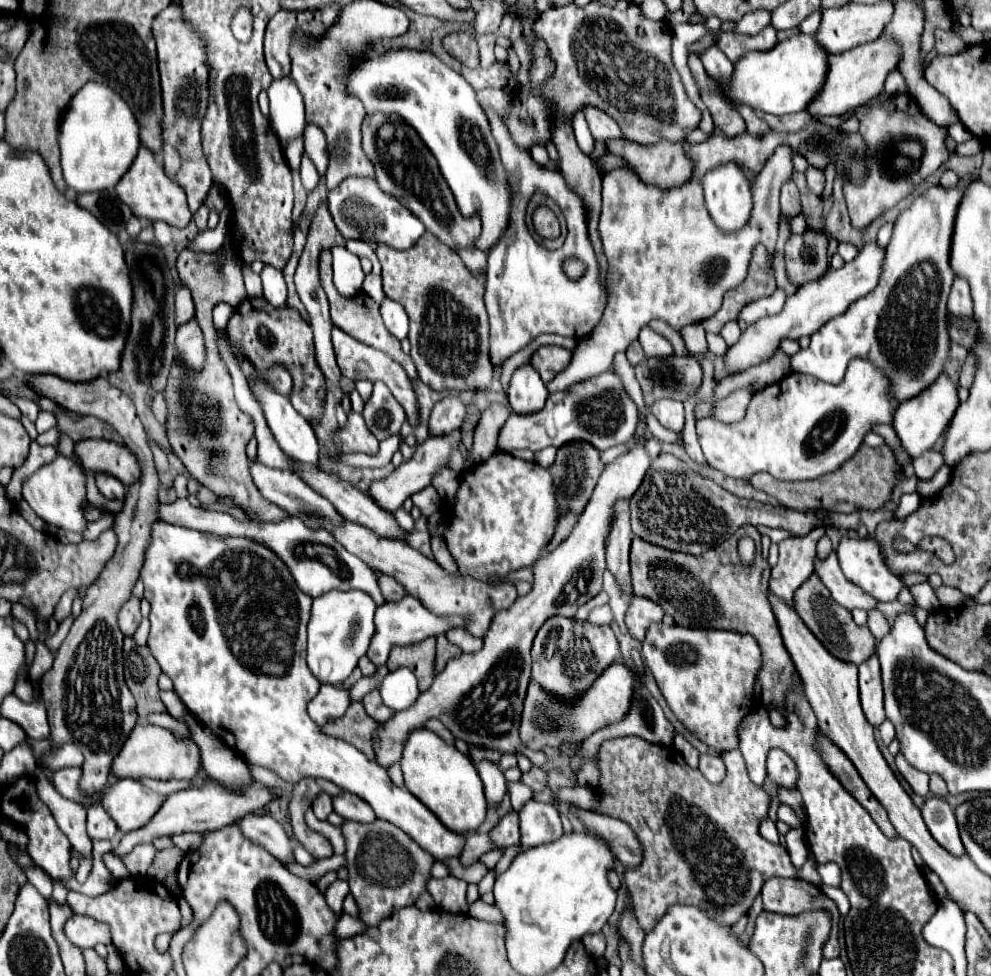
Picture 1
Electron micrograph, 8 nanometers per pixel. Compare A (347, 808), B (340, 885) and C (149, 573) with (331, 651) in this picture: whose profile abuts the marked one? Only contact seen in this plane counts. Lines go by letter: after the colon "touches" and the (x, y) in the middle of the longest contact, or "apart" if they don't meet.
A: apart
B: apart
C: touches (306, 646)

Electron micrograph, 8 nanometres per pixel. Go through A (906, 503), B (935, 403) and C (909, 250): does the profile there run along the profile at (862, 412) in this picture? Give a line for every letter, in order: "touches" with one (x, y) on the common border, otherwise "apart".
A: apart
B: touches (892, 413)
C: touches (845, 374)

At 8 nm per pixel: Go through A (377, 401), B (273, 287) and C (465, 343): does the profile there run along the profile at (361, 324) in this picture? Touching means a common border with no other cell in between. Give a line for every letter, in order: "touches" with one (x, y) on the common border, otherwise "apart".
A: apart
B: apart
C: touches (414, 365)

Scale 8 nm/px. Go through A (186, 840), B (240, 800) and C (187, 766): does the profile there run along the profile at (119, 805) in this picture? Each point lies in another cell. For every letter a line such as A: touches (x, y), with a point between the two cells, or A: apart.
A: apart
B: touches (149, 821)
C: touches (128, 778)

